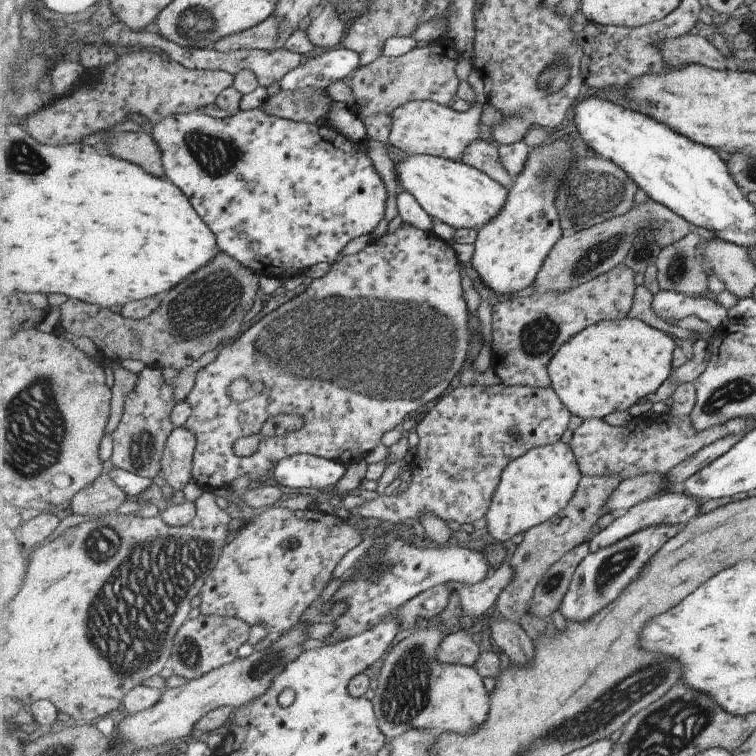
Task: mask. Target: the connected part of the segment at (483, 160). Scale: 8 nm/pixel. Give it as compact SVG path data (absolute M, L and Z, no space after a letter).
M491 138L479 139L476 143L471 144L460 160L487 173L499 184L505 184L507 188L511 187L512 176L501 162L500 145Z

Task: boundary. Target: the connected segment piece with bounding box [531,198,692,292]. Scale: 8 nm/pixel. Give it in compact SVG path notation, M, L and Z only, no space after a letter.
M650 198L645 204L636 204L625 216L592 224L581 231L565 232L549 253L531 289L535 292L567 292L575 286L587 284L624 262L628 258L628 252L632 250L633 242L640 235L652 235L655 238L653 242L659 247L666 247L685 238L691 231L692 224L688 220Z

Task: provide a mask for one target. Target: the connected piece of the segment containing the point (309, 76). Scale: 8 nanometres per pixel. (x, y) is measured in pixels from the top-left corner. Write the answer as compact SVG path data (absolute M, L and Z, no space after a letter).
M337 48L323 52L314 52L297 68L291 70L279 81L279 89L296 92L311 86L326 90L337 80L345 80L361 66L361 54L353 49Z

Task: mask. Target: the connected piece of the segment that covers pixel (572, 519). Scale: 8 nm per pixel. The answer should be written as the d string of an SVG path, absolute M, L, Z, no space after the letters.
M584 476L581 484L579 484L579 488L577 488L577 492L575 492L575 496L567 504L565 510L561 510L551 520L531 528L524 534L522 543L517 546L513 556L510 558L510 564L513 564L515 576L513 576L511 584L507 586L507 590L499 596L499 600L494 608L497 609L497 613L500 616L520 624L519 622L523 618L523 608L528 607L533 601L535 588L541 582L541 578L565 554L571 552L571 550L587 540L587 536L593 530L593 526L601 520L599 512L609 502L609 498L613 496L613 492L619 488L621 482L622 480L619 480L617 476Z

